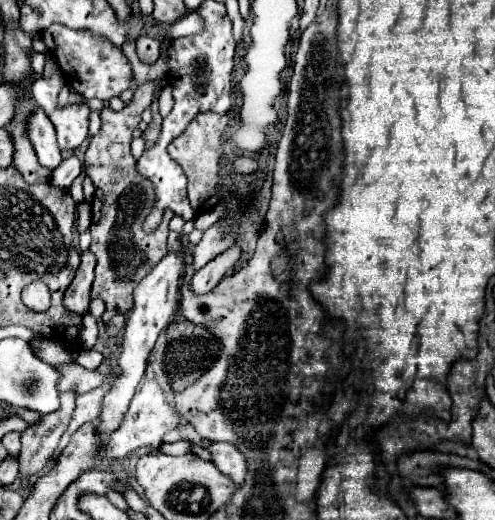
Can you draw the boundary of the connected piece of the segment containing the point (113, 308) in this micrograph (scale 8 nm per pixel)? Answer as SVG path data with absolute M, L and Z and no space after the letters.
M154 83L140 85L128 107L112 113L110 107L102 109L102 129L90 139L84 159L84 171L92 179L96 193L92 199L92 243L90 251L96 255L96 279L92 285L92 297L100 297L106 303L102 321L108 323L118 313L128 313L134 305L134 287L152 271L152 267L168 253L168 223L174 217L172 211L164 213L160 227L154 233L142 231L142 221L154 205L154 187L148 179L136 173L136 159L130 153L133 131L140 123L140 115L150 107L154 95Z

